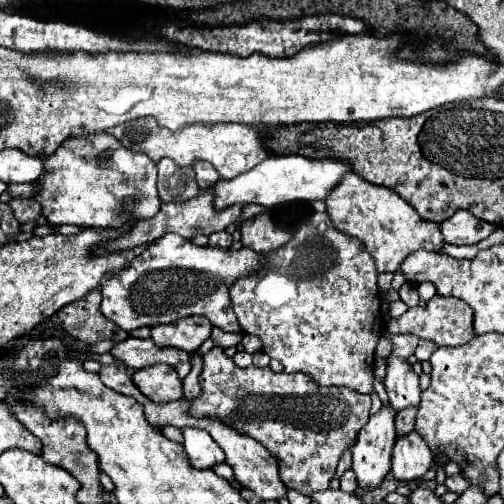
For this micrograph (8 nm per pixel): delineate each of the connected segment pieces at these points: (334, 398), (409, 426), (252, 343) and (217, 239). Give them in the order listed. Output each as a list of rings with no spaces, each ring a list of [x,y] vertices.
[[[213,347],[207,355],[203,355],[199,385],[203,387],[203,393],[193,401],[191,415],[221,419],[233,429],[237,429],[239,433],[259,441],[269,453],[275,453],[279,465],[285,465],[285,485],[303,495],[311,495],[315,491],[327,489],[329,481],[335,475],[343,451],[355,445],[357,433],[367,423],[371,409],[369,395],[361,395],[355,393],[353,389],[343,389],[343,387],[321,387],[305,373],[273,373],[269,367],[261,369],[255,365],[241,369],[233,363],[231,357],[225,355],[223,347]]]
[[[417,407],[411,409],[403,409],[397,413],[395,419],[395,427],[397,427],[397,435],[407,435],[415,429],[415,415],[417,415]]]
[[[244,334],[241,343],[249,354],[253,355],[262,350],[262,342],[257,336]]]
[[[219,231],[219,233],[213,233],[213,235],[209,237],[209,245],[215,245],[215,247],[229,249],[231,243],[233,243],[233,237],[231,237],[231,233],[227,233],[227,231]]]

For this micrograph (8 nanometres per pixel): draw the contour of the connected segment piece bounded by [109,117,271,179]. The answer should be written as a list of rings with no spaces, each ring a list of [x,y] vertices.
[[[143,117],[135,119],[131,123],[123,123],[119,127],[109,129],[111,135],[115,135],[125,149],[143,151],[151,161],[161,161],[163,157],[171,159],[179,167],[193,165],[195,161],[209,161],[223,179],[233,179],[249,169],[253,169],[263,159],[271,157],[265,149],[265,129],[261,127],[249,127],[249,125],[237,125],[237,123],[219,123],[219,125],[187,125],[183,129],[171,131],[167,127],[159,127],[155,119]]]

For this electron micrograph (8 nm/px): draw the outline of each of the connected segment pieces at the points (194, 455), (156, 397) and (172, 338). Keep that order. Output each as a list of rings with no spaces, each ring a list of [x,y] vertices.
[[[183,429],[183,437],[185,437],[185,453],[189,455],[189,461],[195,469],[211,469],[217,463],[223,463],[225,455],[219,449],[219,445],[211,439],[211,435],[203,429]]]
[[[151,365],[135,371],[135,385],[143,395],[155,403],[169,403],[183,399],[183,383],[171,365]]]
[[[185,317],[179,319],[177,323],[169,323],[169,325],[155,325],[151,329],[151,339],[157,345],[169,345],[169,347],[177,347],[183,349],[187,353],[193,353],[201,347],[201,343],[205,339],[211,337],[211,321],[207,321],[207,317]]]

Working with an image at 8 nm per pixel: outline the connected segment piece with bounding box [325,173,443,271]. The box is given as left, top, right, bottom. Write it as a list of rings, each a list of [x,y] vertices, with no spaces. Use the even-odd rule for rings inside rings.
[[[347,173],[347,177],[335,185],[333,193],[325,199],[325,205],[333,227],[359,237],[373,255],[379,271],[399,271],[399,265],[407,259],[407,255],[417,249],[439,251],[439,247],[443,247],[440,224],[423,221],[419,213],[415,213],[415,209],[411,209],[411,205],[407,205],[407,201],[403,201],[395,191],[373,185],[355,173]]]

